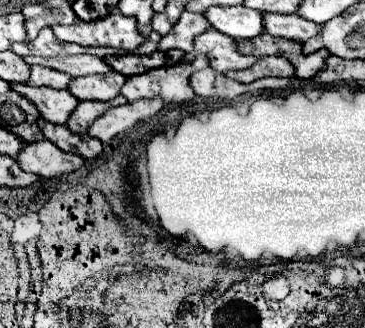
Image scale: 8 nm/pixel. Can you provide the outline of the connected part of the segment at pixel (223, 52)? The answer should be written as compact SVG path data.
M207 30L199 34L199 38L195 38L195 50L191 56L199 54L205 54L211 62L211 68L217 72L241 70L255 64L257 60L257 56L239 54L237 42L219 30Z

